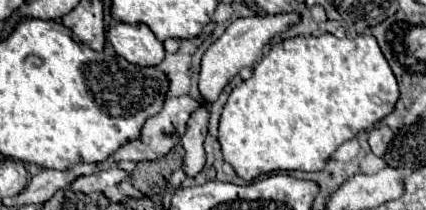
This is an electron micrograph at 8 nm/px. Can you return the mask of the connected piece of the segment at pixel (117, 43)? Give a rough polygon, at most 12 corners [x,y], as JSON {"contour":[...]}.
{"contour":[[115,23],[107,37],[117,55],[151,67],[165,57],[145,23]]}

